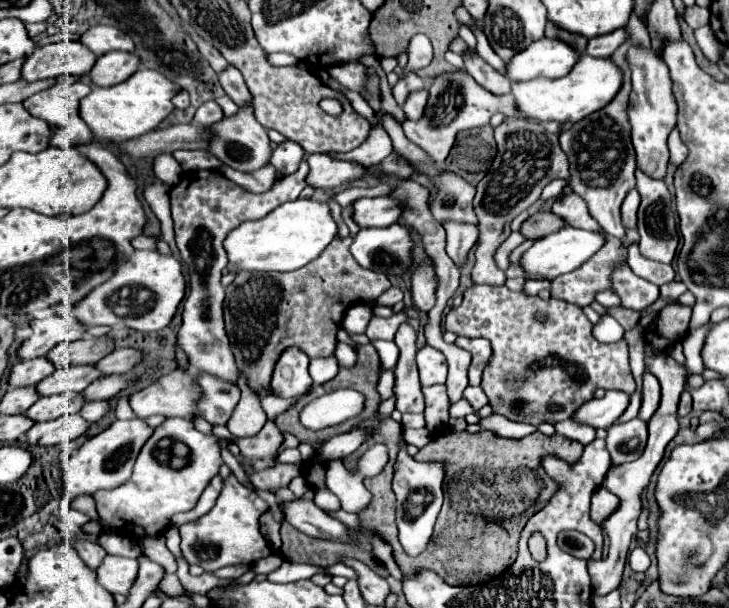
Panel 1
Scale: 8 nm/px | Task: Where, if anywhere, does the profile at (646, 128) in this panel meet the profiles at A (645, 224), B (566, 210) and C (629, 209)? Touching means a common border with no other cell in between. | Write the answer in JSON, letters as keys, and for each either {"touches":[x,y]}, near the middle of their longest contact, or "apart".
{"A":{"touches":[649,175]},"B":"apart","C":"apart"}

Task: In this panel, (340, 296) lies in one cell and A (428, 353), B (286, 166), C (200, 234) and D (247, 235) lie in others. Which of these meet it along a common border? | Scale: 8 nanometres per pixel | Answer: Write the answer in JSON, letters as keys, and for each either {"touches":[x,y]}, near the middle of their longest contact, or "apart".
{"A":"apart","B":"apart","C":{"touches":[227,334]},"D":{"touches":[291,270]}}

